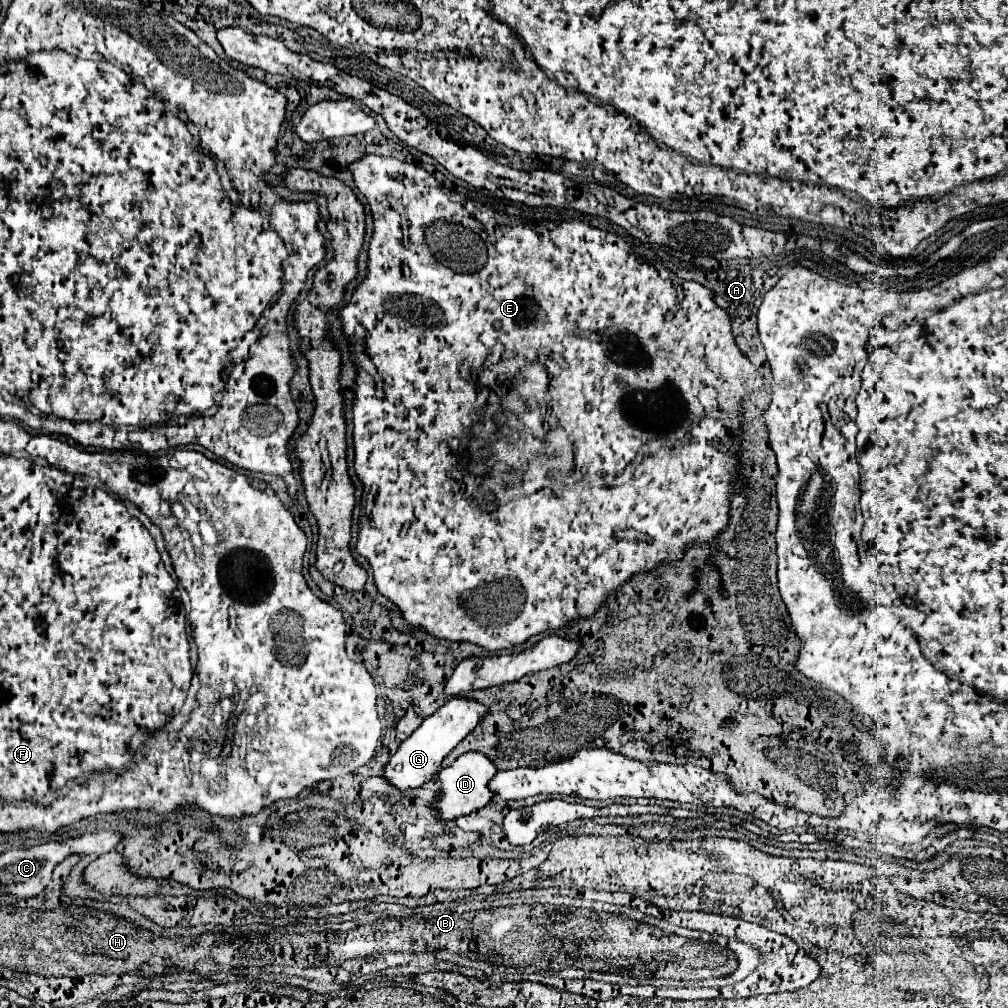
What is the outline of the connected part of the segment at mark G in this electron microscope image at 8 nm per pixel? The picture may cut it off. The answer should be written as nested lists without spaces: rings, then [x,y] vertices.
[[[464,696],[450,698],[442,708],[438,708],[432,716],[428,716],[408,740],[400,744],[398,752],[384,768],[384,776],[400,790],[416,788],[426,784],[428,780],[436,780],[438,772],[442,770],[444,758],[472,732],[472,728],[476,728],[476,724],[480,724],[486,718],[486,714],[488,714],[488,706],[480,704],[478,700],[464,698]]]

